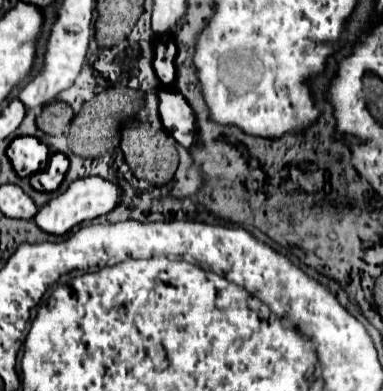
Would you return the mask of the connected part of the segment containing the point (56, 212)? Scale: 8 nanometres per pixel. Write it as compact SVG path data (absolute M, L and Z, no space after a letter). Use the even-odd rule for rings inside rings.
M83 177L83 179L73 181L67 187L67 191L63 191L55 199L51 199L43 209L39 209L39 213L35 215L35 223L39 223L39 227L43 227L43 231L47 233L63 235L71 227L83 221L93 221L97 217L109 215L119 205L121 197L123 197L123 189L117 183L103 179L103 177Z

